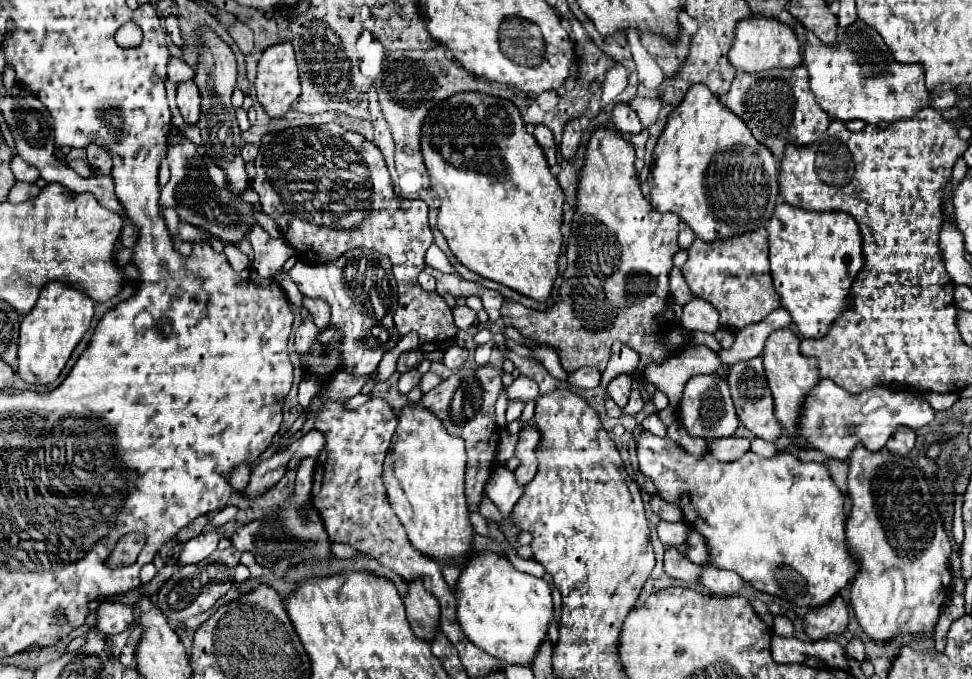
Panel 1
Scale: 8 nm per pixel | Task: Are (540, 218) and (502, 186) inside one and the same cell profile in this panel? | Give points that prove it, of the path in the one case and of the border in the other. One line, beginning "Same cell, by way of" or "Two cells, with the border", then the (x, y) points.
Same cell, by way of (538, 222), (502, 207)

